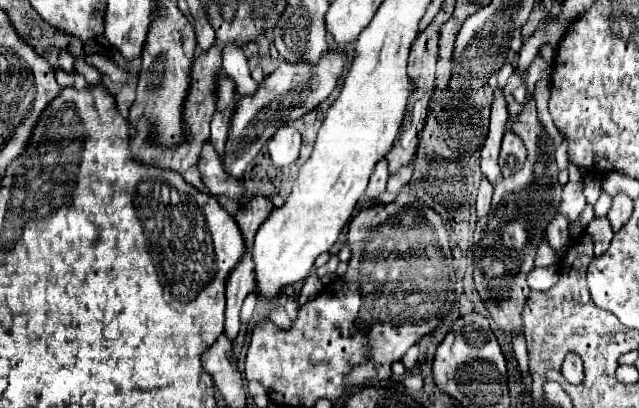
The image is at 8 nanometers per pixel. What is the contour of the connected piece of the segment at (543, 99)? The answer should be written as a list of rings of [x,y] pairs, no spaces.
[[[542,79],[542,81],[536,83],[536,89],[534,89],[534,101],[536,101],[536,109],[538,109],[538,119],[544,125],[546,133],[552,137],[554,149],[558,149],[560,143],[562,143],[562,137],[560,137],[560,131],[554,127],[554,123],[550,119],[548,99],[550,99],[550,81],[548,79]]]

